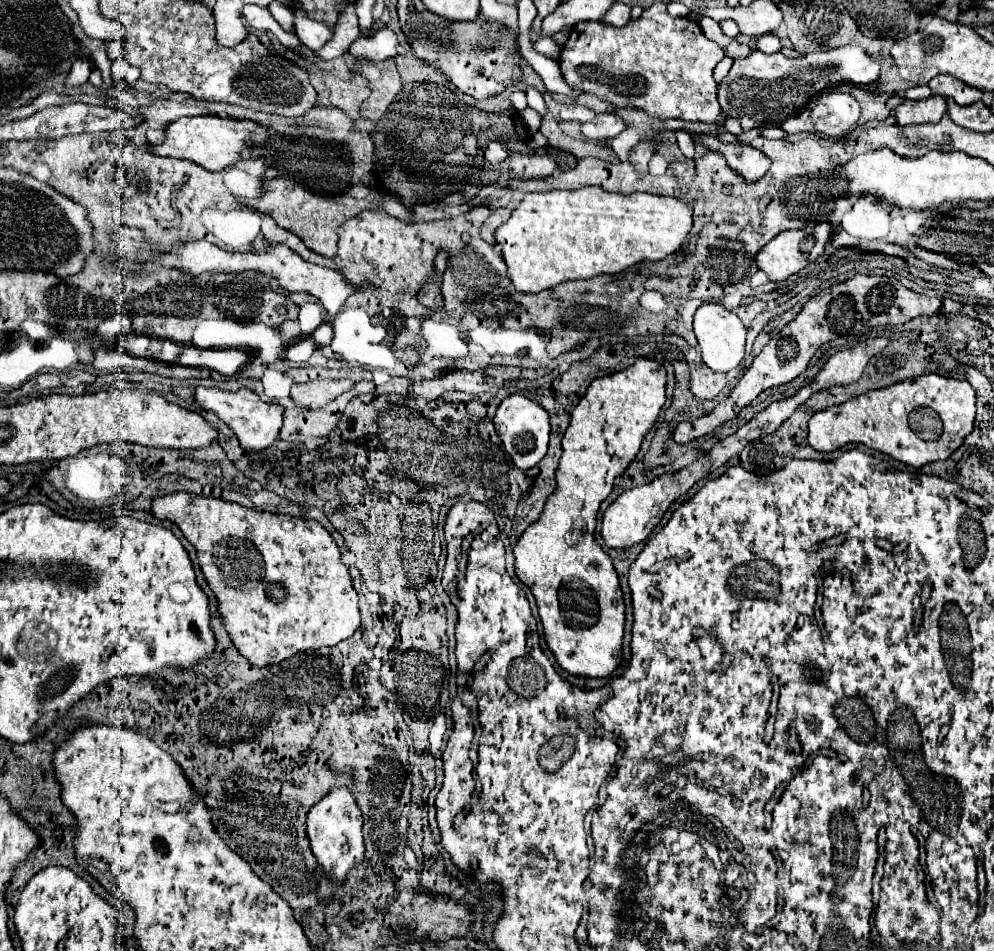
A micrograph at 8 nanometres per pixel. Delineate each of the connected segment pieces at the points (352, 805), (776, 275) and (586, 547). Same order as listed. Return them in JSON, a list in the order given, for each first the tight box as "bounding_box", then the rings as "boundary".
[{"bounding_box":[306,788,364,884],"boundary":[[[334,788],[326,798],[312,806],[306,816],[310,850],[316,856],[316,862],[322,866],[324,874],[336,882],[344,884],[348,872],[364,862],[364,840],[362,840],[362,812],[346,788]]]},{"bounding_box":[756,222,830,282],"boundary":[[[820,222],[814,228],[804,228],[804,230],[786,230],[780,232],[778,236],[774,236],[774,240],[770,240],[756,256],[756,266],[760,270],[764,270],[770,278],[770,282],[782,282],[788,276],[800,272],[802,268],[806,268],[810,262],[814,262],[822,252],[824,252],[824,244],[830,240],[830,224],[828,222]]]},{"bounding_box":[514,358,666,678],"boundary":[[[638,358],[636,364],[632,364],[630,368],[626,370],[620,370],[620,372],[614,372],[610,376],[604,376],[604,378],[596,378],[586,394],[580,398],[580,402],[576,404],[574,412],[572,412],[572,418],[570,418],[570,426],[562,438],[562,458],[560,458],[560,466],[556,470],[556,490],[554,494],[546,500],[546,508],[542,512],[542,516],[530,524],[528,530],[524,530],[524,534],[520,536],[518,544],[514,546],[514,556],[516,556],[516,576],[532,590],[536,602],[538,602],[538,612],[540,612],[540,620],[542,620],[542,626],[544,626],[544,638],[546,638],[546,644],[548,648],[552,650],[552,654],[556,656],[558,664],[570,672],[572,676],[582,676],[582,678],[608,678],[622,662],[622,640],[624,640],[624,624],[626,624],[626,606],[624,606],[624,598],[622,598],[622,590],[620,590],[620,584],[618,584],[618,574],[612,566],[612,560],[608,554],[604,554],[604,550],[596,544],[594,540],[594,528],[596,528],[596,512],[600,508],[600,504],[608,498],[608,494],[612,492],[612,486],[614,486],[614,480],[616,476],[620,476],[628,464],[634,460],[634,456],[638,454],[640,450],[640,444],[644,440],[644,436],[648,434],[648,430],[654,426],[654,422],[658,420],[658,414],[662,410],[666,402],[666,368],[656,362],[656,360],[650,360],[650,358]]]}]

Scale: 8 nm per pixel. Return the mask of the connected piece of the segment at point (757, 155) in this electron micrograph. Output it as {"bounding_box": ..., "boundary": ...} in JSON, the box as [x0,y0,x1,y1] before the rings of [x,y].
{"bounding_box":[720,144,772,182],"boundary":[[[720,144],[720,152],[724,154],[728,166],[742,174],[748,182],[762,178],[772,164],[764,152],[752,148],[750,144]]]}

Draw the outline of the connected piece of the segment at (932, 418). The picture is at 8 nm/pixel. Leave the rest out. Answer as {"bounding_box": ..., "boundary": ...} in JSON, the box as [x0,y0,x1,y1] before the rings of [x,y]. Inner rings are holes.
{"bounding_box":[808,372,976,468],"boundary":[[[934,372],[922,374],[918,380],[902,380],[888,388],[870,390],[844,404],[816,412],[810,418],[808,444],[818,452],[834,452],[850,442],[866,444],[914,468],[946,460],[972,432],[976,392],[968,380],[946,378]],[[910,414],[912,428],[908,422]]]}

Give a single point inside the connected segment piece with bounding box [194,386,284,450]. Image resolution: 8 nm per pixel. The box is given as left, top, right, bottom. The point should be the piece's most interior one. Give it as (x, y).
(256, 423)

